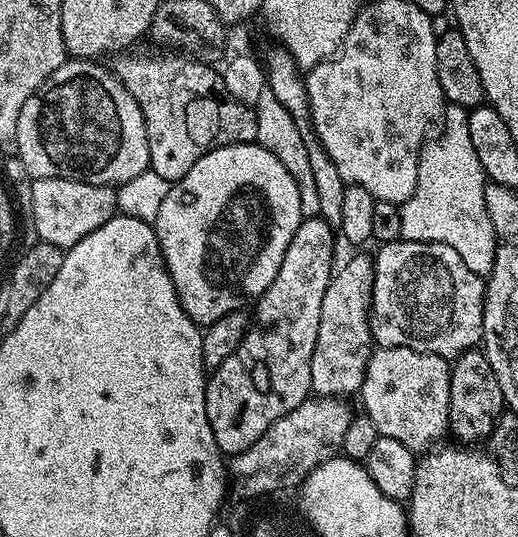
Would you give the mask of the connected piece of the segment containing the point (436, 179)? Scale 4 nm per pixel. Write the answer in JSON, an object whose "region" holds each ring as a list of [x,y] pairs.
{"region":[[[449,105],[442,129],[420,152],[414,196],[400,206],[403,241],[446,244],[466,260],[470,272],[487,276],[494,264],[498,239],[486,210],[485,185],[484,169],[478,164],[478,152],[474,152],[470,141],[468,111]]]}

